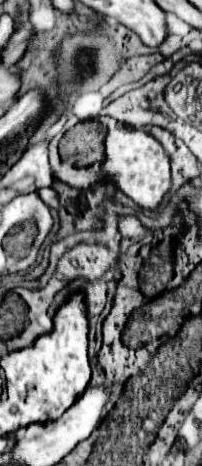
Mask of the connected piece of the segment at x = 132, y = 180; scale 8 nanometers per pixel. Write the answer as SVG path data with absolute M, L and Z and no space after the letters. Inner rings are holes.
M98 116L100 126L106 132L104 140L104 166L116 166L116 186L128 194L138 206L156 210L164 194L170 190L170 158L148 132L132 128L110 116Z

